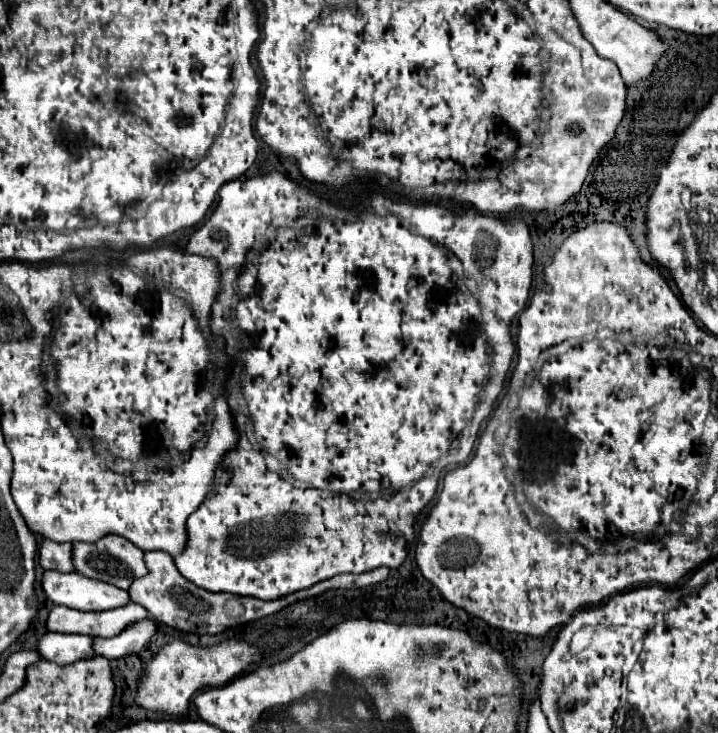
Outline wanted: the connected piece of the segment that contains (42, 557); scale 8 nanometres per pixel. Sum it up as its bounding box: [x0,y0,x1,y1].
[38,540,72,572]

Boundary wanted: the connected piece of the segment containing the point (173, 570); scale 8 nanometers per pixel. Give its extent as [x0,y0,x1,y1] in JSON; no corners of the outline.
[128,552,390,634]

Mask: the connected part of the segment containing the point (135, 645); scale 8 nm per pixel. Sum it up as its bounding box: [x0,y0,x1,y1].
[92,620,156,660]

